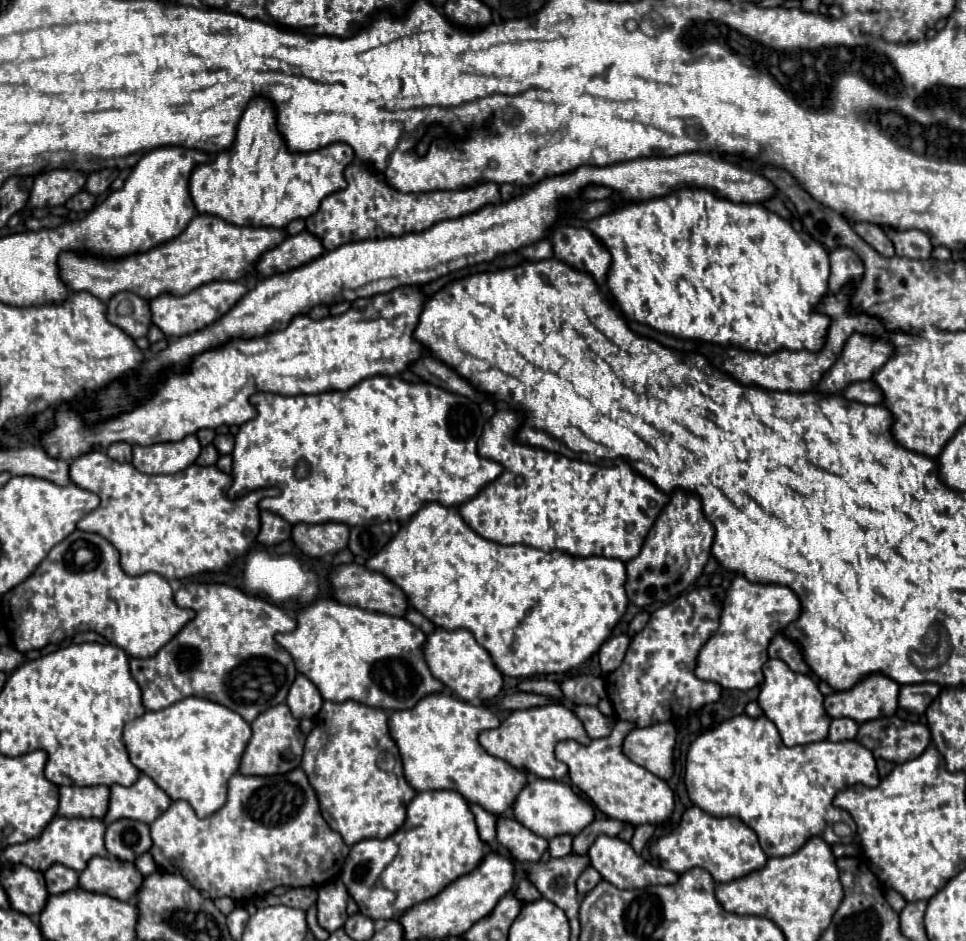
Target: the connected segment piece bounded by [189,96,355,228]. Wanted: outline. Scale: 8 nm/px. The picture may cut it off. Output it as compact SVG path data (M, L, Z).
M255 96L237 126L235 142L209 164L193 170L189 190L197 212L213 214L235 226L285 228L289 222L309 218L325 196L347 186L343 170L355 152L349 144L331 144L317 152L291 152L277 130L277 112L269 98Z

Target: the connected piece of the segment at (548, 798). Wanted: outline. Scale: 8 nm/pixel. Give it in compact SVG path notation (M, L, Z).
M529 780L513 802L513 816L517 822L527 826L541 838L555 838L559 834L579 834L585 826L593 822L593 808L581 800L571 786L555 780Z

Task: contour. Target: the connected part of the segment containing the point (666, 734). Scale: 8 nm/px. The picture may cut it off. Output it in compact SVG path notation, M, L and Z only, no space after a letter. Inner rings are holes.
M659 722L647 728L635 728L623 740L623 754L655 776L669 778L673 774L675 736L677 730L673 722Z

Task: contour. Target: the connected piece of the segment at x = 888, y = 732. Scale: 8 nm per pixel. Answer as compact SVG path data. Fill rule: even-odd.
M883 716L859 726L855 736L875 758L903 764L921 756L931 744L929 728L923 724L901 720L899 716Z

